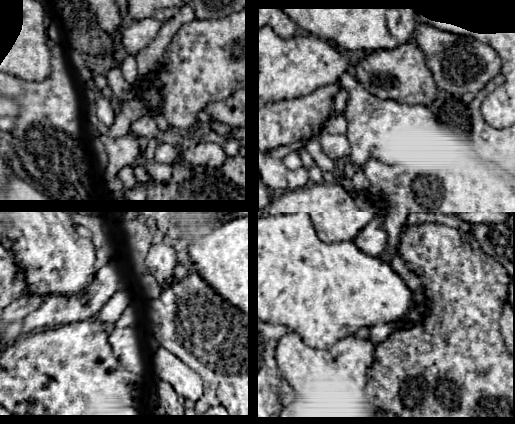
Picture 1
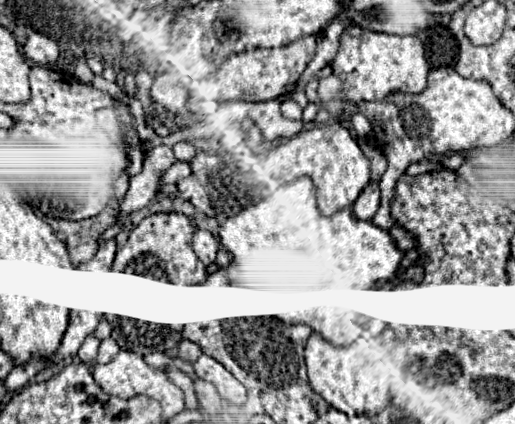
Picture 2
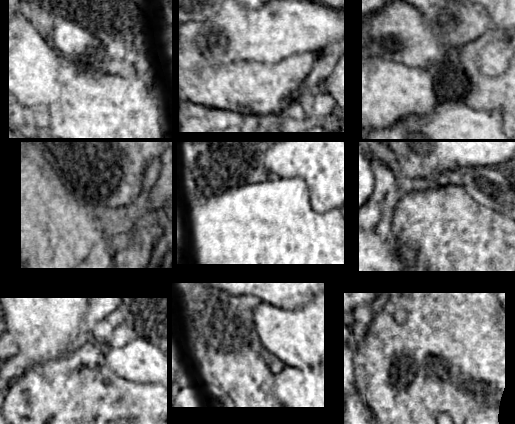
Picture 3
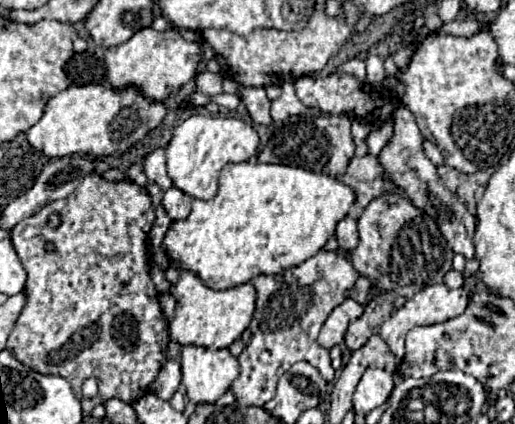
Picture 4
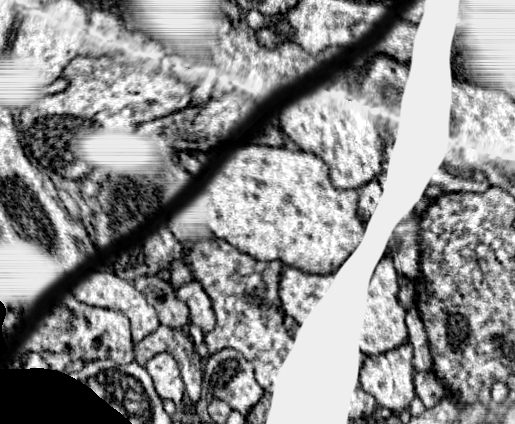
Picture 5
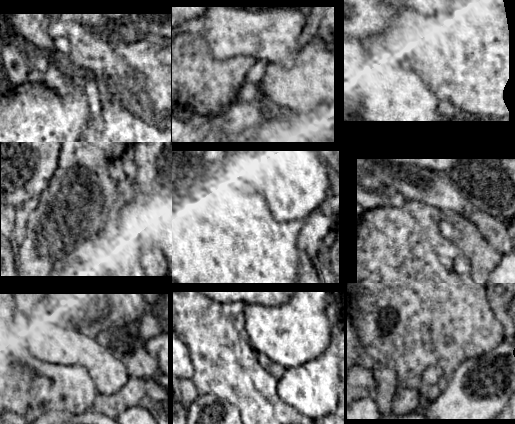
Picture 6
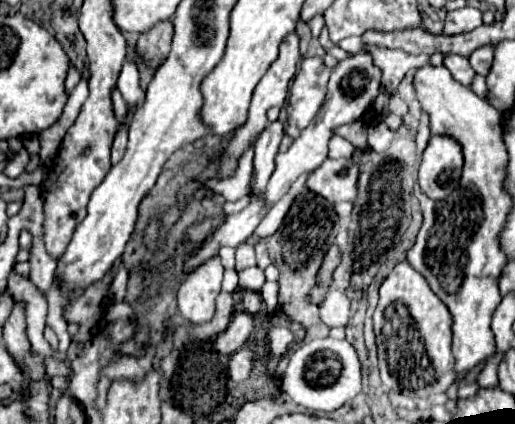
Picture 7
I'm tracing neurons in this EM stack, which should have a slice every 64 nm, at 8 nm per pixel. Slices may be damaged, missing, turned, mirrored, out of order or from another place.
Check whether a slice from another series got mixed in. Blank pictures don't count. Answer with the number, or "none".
7

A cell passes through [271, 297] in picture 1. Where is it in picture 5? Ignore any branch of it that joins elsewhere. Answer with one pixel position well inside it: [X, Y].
[274, 205]

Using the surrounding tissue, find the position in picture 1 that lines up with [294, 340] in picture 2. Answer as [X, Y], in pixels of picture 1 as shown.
[265, 337]

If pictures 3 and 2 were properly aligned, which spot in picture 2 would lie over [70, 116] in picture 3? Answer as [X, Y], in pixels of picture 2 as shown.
[46, 121]

